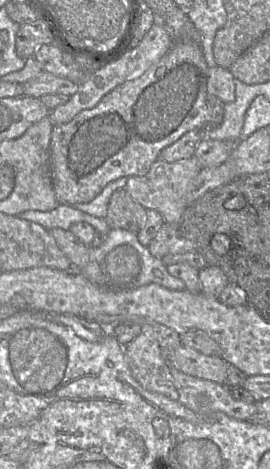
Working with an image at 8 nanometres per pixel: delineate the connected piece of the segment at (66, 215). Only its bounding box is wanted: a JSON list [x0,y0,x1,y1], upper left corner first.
[19,204,111,236]

